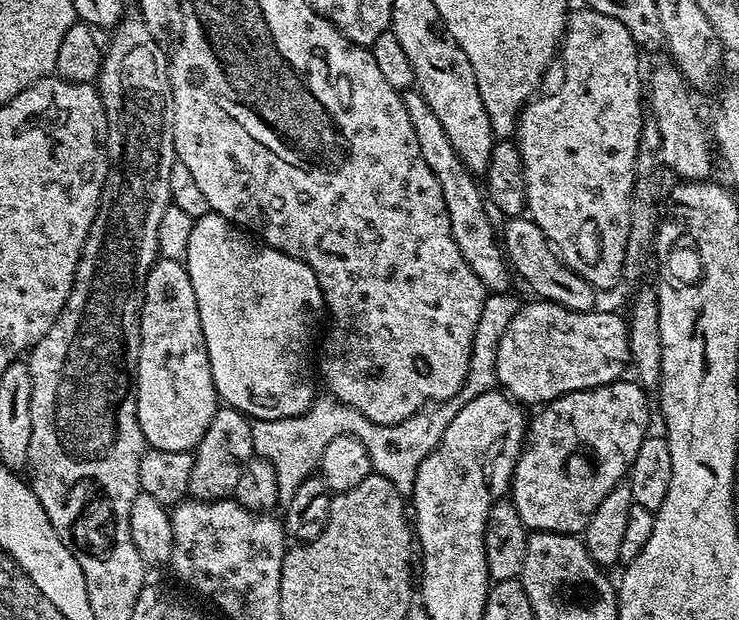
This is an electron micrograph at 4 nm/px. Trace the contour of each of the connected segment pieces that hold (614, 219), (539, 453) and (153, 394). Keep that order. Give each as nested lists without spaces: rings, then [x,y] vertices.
[[[581,6],[580,9],[573,11],[568,17],[568,25],[564,27],[564,39],[560,42],[560,51],[558,53],[558,68],[560,64],[560,85],[557,86],[553,92],[548,92],[537,95],[535,98],[528,101],[520,110],[520,122],[516,126],[515,141],[520,145],[520,153],[522,154],[522,166],[524,167],[524,181],[526,182],[526,198],[528,199],[526,205],[527,215],[536,223],[542,230],[542,234],[546,234],[548,243],[556,249],[557,256],[563,260],[565,266],[570,270],[574,270],[586,282],[590,282],[593,288],[603,290],[603,288],[612,288],[616,283],[621,283],[624,274],[624,259],[626,258],[626,238],[630,234],[630,198],[632,197],[632,187],[634,186],[634,162],[638,158],[638,142],[642,134],[642,126],[646,119],[646,108],[640,105],[640,88],[642,92],[642,76],[640,80],[640,56],[642,57],[641,49],[634,42],[634,38],[630,38],[630,30],[626,30],[626,26],[622,26],[622,22],[618,22],[618,18],[606,18],[606,14],[598,14],[594,9]]]
[[[621,378],[615,380],[613,384],[603,384],[597,388],[587,388],[581,392],[566,392],[557,400],[551,400],[549,404],[543,405],[537,411],[540,413],[533,420],[531,417],[527,421],[524,445],[520,451],[520,456],[516,459],[510,489],[511,502],[518,510],[518,518],[522,518],[525,528],[534,532],[583,533],[584,527],[588,525],[588,517],[594,514],[594,510],[598,510],[602,498],[606,498],[606,494],[610,494],[610,490],[614,490],[614,486],[618,486],[627,477],[628,467],[634,462],[634,454],[638,454],[638,446],[642,446],[642,442],[650,434],[650,428],[648,428],[648,396],[649,393],[639,384],[631,379]]]
[[[157,259],[144,280],[144,304],[140,308],[140,353],[135,375],[136,413],[138,426],[148,448],[192,452],[202,442],[210,426],[210,418],[214,418],[218,397],[210,370],[206,338],[202,334],[198,302],[194,298],[194,286],[190,286],[188,269],[179,259],[164,259]]]

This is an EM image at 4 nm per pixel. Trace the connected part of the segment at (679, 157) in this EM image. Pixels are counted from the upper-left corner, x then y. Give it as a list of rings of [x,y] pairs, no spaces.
[[[667,62],[668,64],[660,64],[657,66],[656,69],[652,72],[652,77],[647,77],[646,80],[646,88],[648,91],[648,88],[650,91],[652,91],[652,108],[650,104],[650,116],[651,119],[654,119],[658,122],[658,134],[662,134],[662,158],[664,159],[664,166],[668,169],[669,173],[673,177],[676,176],[676,178],[679,178],[681,181],[685,180],[706,180],[709,179],[713,174],[712,172],[712,154],[714,158],[714,150],[713,147],[710,145],[710,138],[709,135],[706,133],[706,124],[704,121],[704,124],[702,121],[700,121],[700,116],[698,113],[696,113],[696,104],[694,101],[692,101],[693,93],[690,91],[690,85],[687,80],[684,79],[683,72],[680,71],[679,68],[676,67],[675,63]]]

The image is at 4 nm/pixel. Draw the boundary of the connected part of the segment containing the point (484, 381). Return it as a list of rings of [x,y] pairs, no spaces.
[[[496,290],[485,295],[482,314],[478,317],[478,328],[474,330],[470,370],[460,393],[453,400],[445,400],[442,404],[433,404],[415,412],[406,422],[398,422],[394,426],[382,426],[378,422],[370,422],[366,414],[346,406],[341,400],[321,394],[300,416],[294,418],[274,418],[273,420],[252,420],[252,450],[259,459],[270,462],[274,466],[274,478],[278,484],[281,501],[294,498],[298,486],[307,476],[317,471],[320,456],[330,446],[330,442],[339,436],[353,436],[366,446],[366,454],[370,454],[373,473],[390,478],[396,489],[405,498],[411,497],[414,490],[414,478],[418,474],[418,466],[442,442],[442,434],[446,434],[446,426],[458,414],[458,410],[466,402],[470,402],[478,394],[491,392],[497,387],[496,363],[498,362],[498,342],[502,342],[502,334],[506,334],[506,326],[510,318],[514,318],[518,301],[507,296],[507,291]]]

